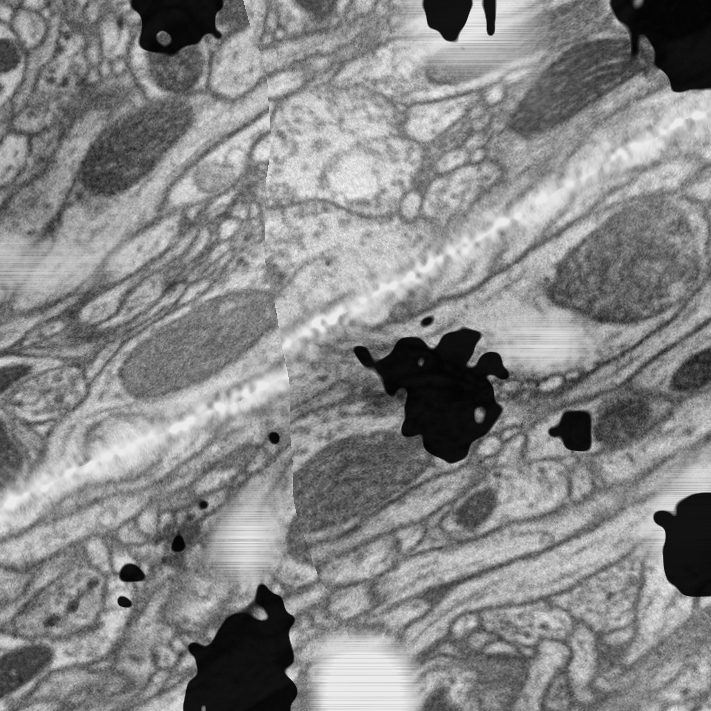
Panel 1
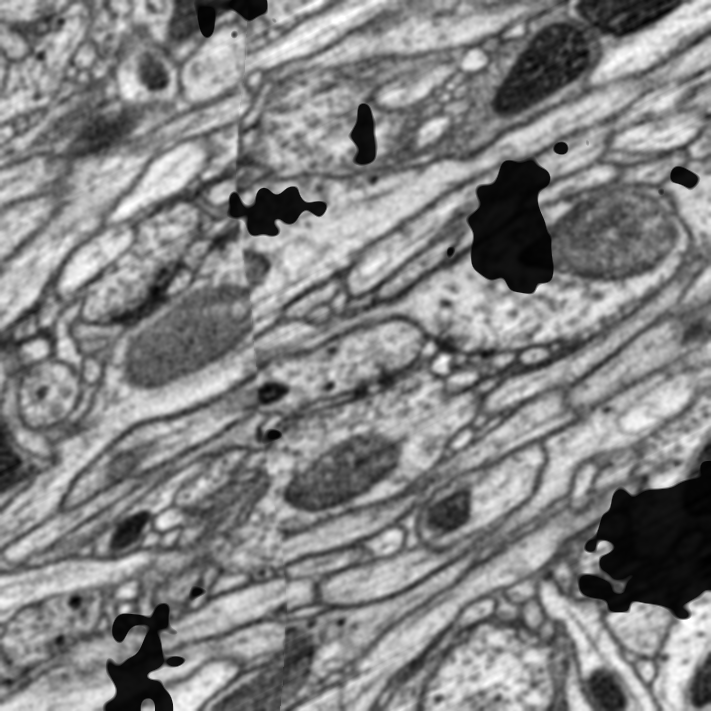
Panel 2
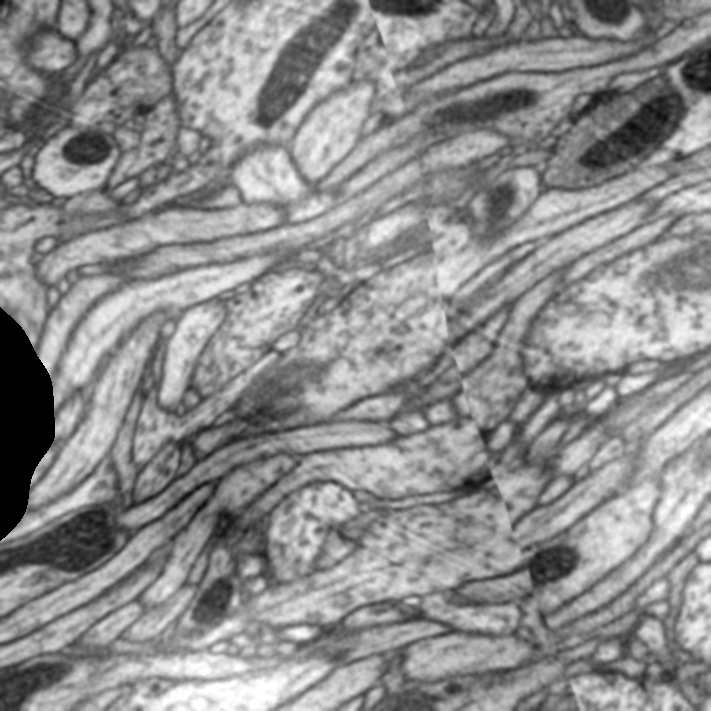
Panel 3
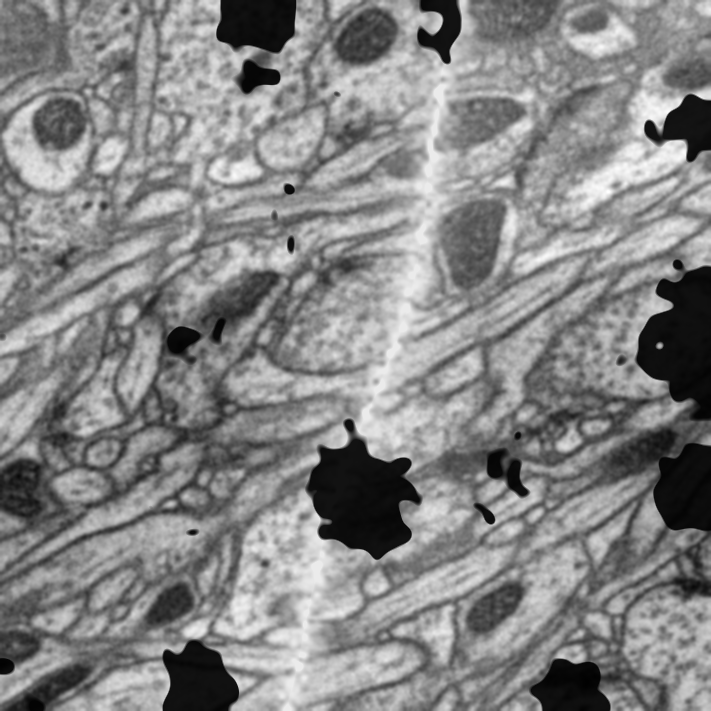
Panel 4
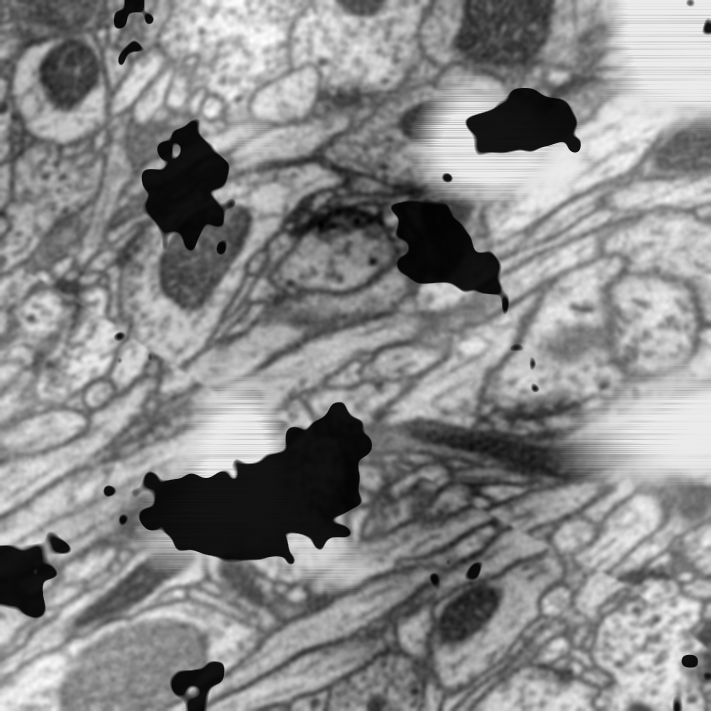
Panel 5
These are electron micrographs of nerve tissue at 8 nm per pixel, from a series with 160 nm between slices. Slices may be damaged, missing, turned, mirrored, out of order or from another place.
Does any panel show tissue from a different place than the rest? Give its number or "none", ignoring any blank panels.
none

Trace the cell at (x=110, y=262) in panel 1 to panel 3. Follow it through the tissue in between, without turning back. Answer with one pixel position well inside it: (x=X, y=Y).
(x=196, y=327)

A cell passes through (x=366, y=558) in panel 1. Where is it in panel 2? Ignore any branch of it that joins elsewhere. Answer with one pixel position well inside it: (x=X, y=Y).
(x=329, y=564)

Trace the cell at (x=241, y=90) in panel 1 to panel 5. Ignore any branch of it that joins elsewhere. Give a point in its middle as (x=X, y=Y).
(x=292, y=99)

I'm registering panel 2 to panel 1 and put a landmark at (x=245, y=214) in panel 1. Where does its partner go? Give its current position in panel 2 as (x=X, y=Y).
(x=220, y=201)

